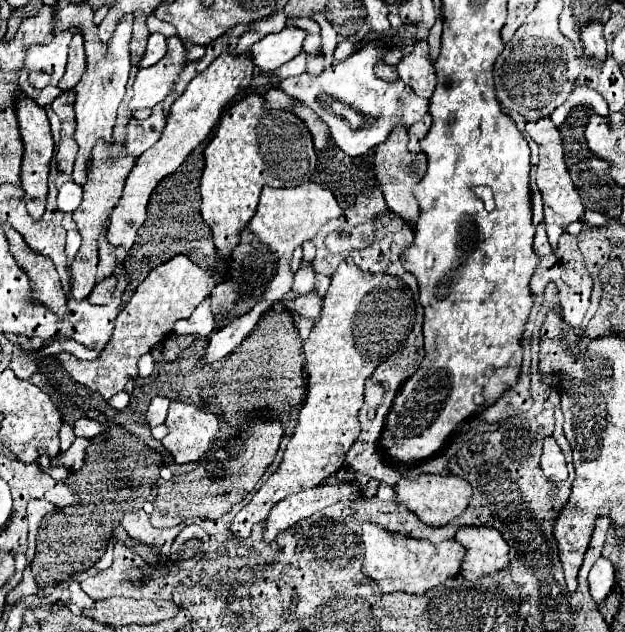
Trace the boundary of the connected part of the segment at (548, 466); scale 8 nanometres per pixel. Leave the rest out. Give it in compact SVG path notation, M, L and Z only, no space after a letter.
M552 436L544 440L544 452L540 458L540 468L542 468L544 478L550 480L554 486L558 486L562 480L568 478L564 454L560 452L560 446L556 444L556 440Z

